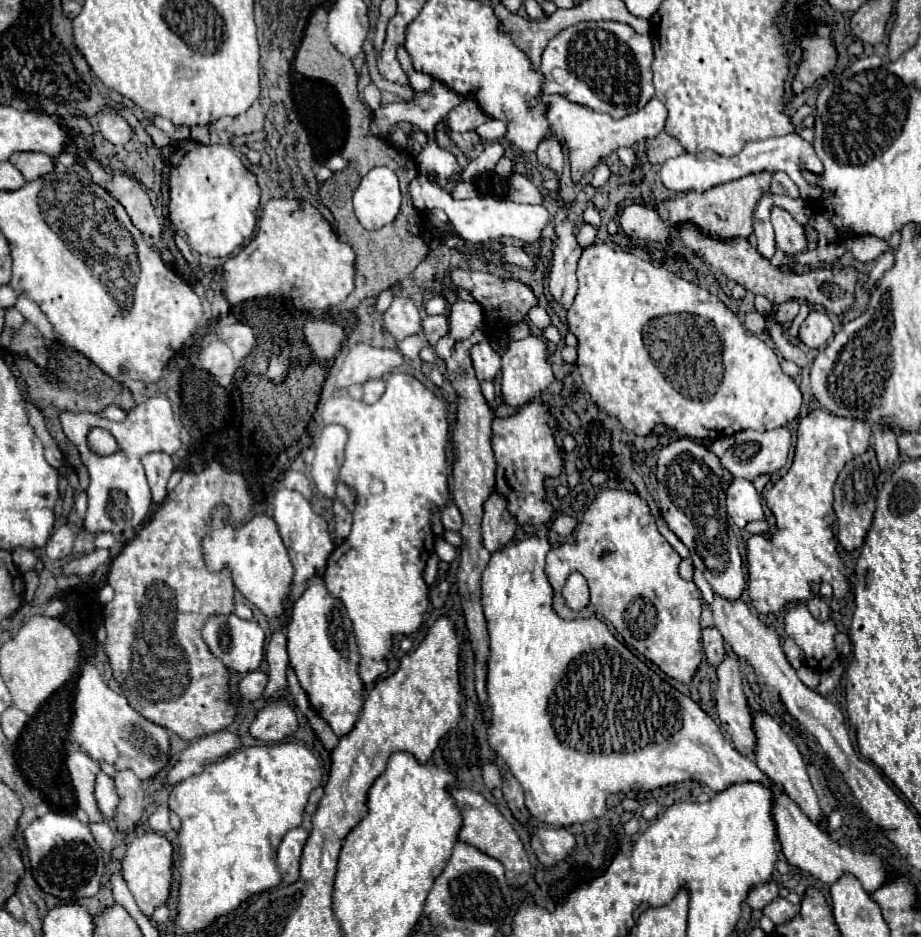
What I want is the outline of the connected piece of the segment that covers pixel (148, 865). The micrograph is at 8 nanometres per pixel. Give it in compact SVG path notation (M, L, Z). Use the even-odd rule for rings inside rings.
M145 832L137 836L129 846L127 854L121 862L123 866L123 878L131 890L131 894L137 900L137 906L145 916L151 918L153 910L161 904L167 902L169 898L169 888L171 888L171 876L173 876L173 846L171 842L155 832Z

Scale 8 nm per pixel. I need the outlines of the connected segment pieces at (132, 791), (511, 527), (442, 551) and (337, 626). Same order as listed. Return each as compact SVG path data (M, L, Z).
M121 770L117 772L115 788L119 792L119 806L113 820L115 820L115 828L125 834L131 832L141 820L141 812L145 808L143 782L131 770Z
M493 492L489 500L485 502L485 516L481 523L481 536L483 546L493 554L505 548L505 544L513 538L515 534L515 518L507 512L505 500Z
M437 536L437 540L435 540L435 554L437 554L443 562L453 562L455 556L457 556L457 550L455 550L443 536Z
M323 570L317 572L317 576L309 582L309 588L293 606L293 616L287 628L287 652L311 708L331 726L335 736L341 738L349 734L365 702L365 688L357 672L361 656L345 608L323 584Z

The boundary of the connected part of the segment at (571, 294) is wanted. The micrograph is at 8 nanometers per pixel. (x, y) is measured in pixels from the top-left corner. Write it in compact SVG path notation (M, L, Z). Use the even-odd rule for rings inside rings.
M569 220L555 226L557 246L553 250L553 266L549 274L549 292L567 310L577 294L575 266L581 256L581 248L575 240L575 230Z

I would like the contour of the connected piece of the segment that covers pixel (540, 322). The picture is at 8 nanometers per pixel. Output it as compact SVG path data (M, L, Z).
M535 306L531 312L529 312L529 320L531 320L531 324L535 324L537 328L547 328L547 326L551 326L551 316L543 310L543 308L539 308L539 306Z

